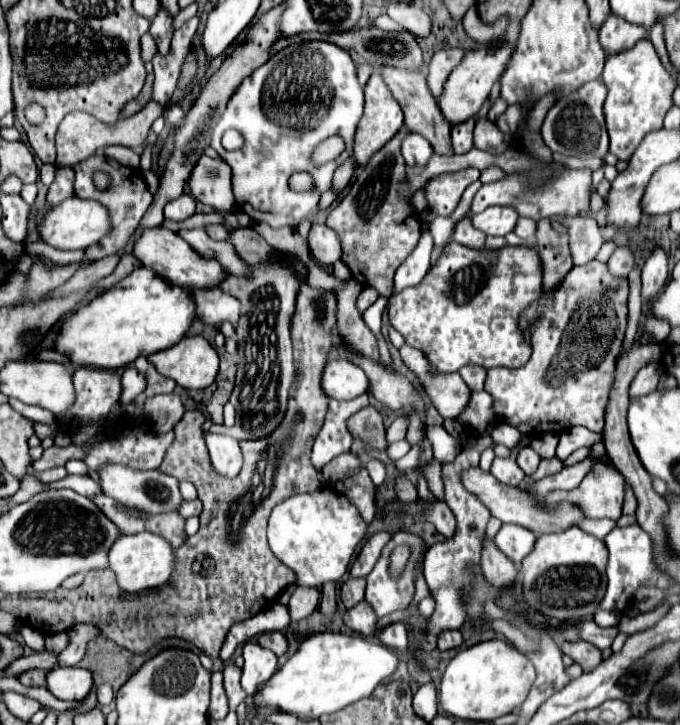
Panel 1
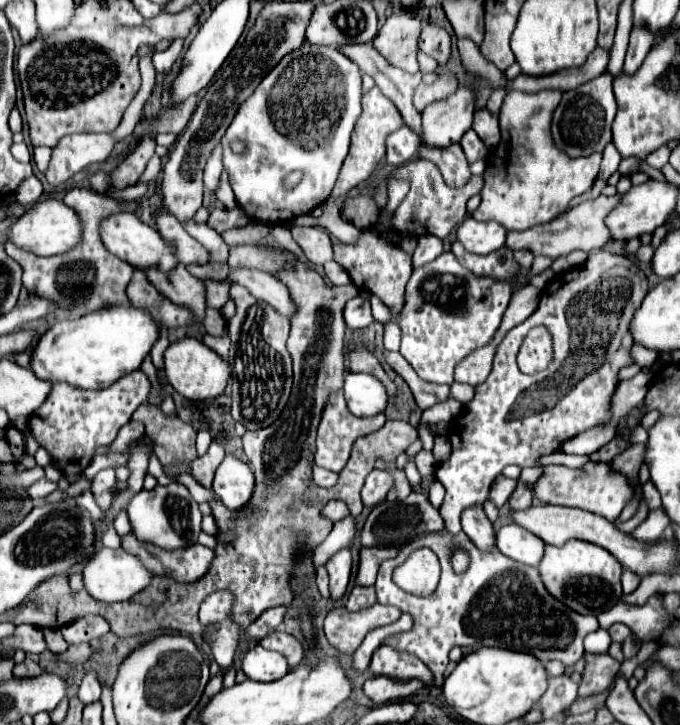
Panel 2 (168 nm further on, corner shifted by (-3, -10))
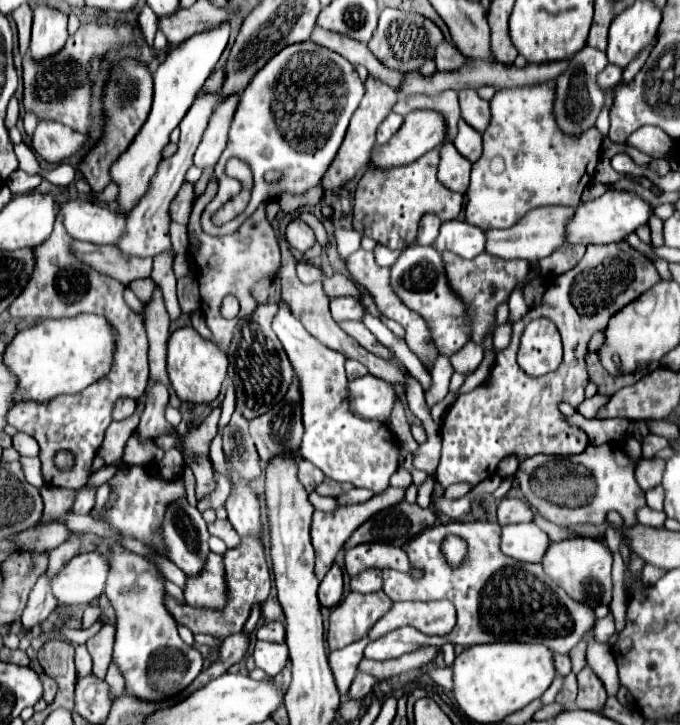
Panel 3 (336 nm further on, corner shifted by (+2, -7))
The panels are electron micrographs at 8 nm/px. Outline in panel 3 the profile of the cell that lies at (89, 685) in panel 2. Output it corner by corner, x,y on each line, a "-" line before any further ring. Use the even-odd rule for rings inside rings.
84,644
76,646
76,670
78,670
80,678
86,676
88,672
92,672
92,658
90,658
90,654
88,654

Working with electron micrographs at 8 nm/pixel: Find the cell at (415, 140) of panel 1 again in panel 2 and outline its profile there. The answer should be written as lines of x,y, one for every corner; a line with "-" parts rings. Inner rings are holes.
403,125
399,131
391,133
387,139
387,163
401,167
409,161
413,161
417,157
417,151
421,147
419,137
407,127

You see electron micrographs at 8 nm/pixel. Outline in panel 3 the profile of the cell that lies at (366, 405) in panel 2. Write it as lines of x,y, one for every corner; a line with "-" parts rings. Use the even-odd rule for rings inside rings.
366,374
350,382
350,408
354,414
366,420
380,420
386,422
394,402
396,402
396,390
392,384

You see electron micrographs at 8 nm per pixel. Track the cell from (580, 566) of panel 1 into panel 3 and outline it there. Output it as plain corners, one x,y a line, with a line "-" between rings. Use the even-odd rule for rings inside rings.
572,538
572,540
552,542
542,560
542,566
544,566
544,572
552,576
552,580
556,580
570,598
578,602
588,602
590,608
596,608
598,604
610,604
612,552
606,544
592,538

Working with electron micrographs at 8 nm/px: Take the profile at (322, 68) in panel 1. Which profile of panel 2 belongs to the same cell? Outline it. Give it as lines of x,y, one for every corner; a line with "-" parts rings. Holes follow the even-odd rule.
301,45
277,63
277,67
261,81
257,91
239,107
233,123
221,139
223,165
229,173
237,205
255,221
271,225
287,225
291,219
311,213
333,191
339,169
349,151
353,127
361,115
361,71
339,49
-
241,139
247,145
243,155
229,151
229,141
-
291,171
303,171
303,181
295,189
285,189
283,179

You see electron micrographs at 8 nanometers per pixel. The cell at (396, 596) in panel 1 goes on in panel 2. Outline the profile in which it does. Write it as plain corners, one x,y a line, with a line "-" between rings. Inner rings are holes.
427,533
403,545
395,559
387,559
381,563
375,591
377,603
393,605
403,613
413,616
413,630
403,635
393,635
385,643
393,645
395,649
417,655
431,669
433,687
443,687
443,673
449,665
447,655
457,645
473,647
479,643
489,647
503,647
535,655
541,661
559,659
565,665
573,665
585,653
585,635
599,629
599,621
595,615
579,615
565,607
561,601
555,601
543,587
537,567
517,563
501,555
497,549
491,553
483,553
469,541
465,533
-
419,547
429,547
441,561
441,581
429,597
415,597
403,593
391,579
393,569
403,563
411,551
-
455,549
463,549
471,557
471,563
465,573
455,573
451,567
451,553

